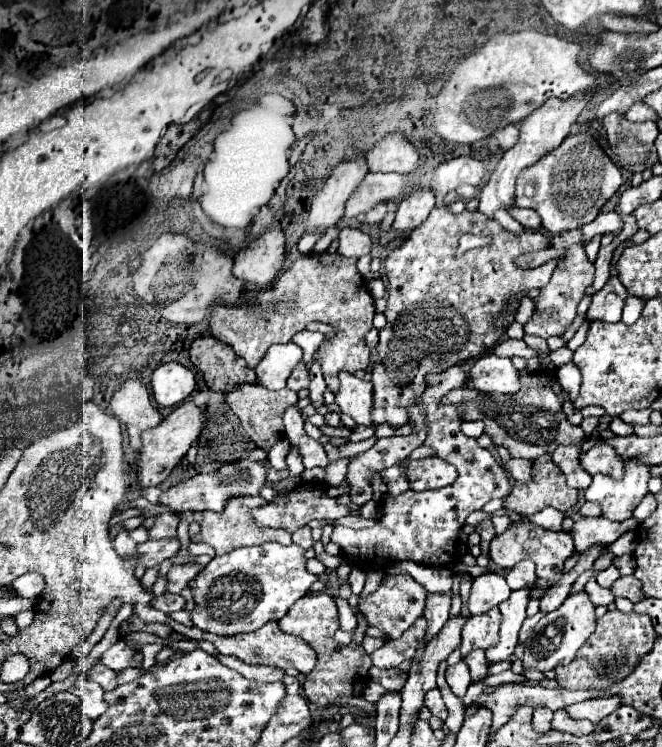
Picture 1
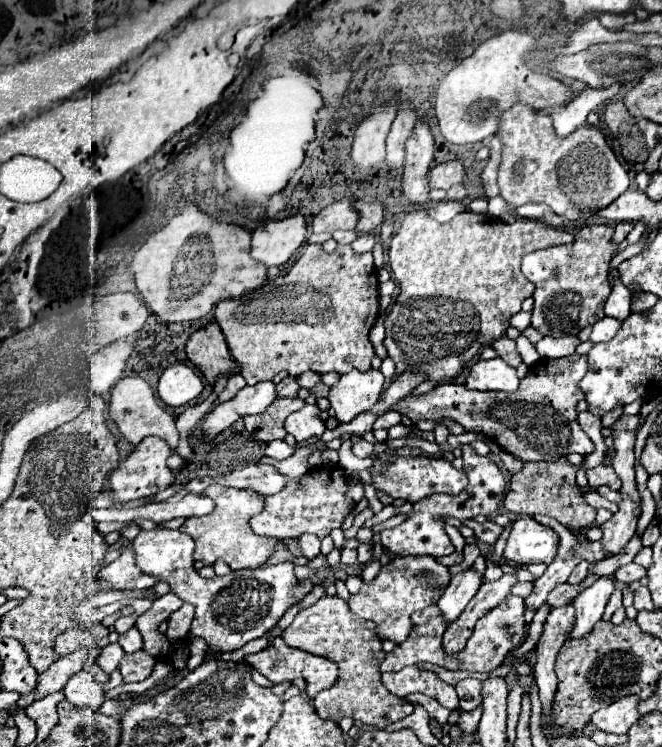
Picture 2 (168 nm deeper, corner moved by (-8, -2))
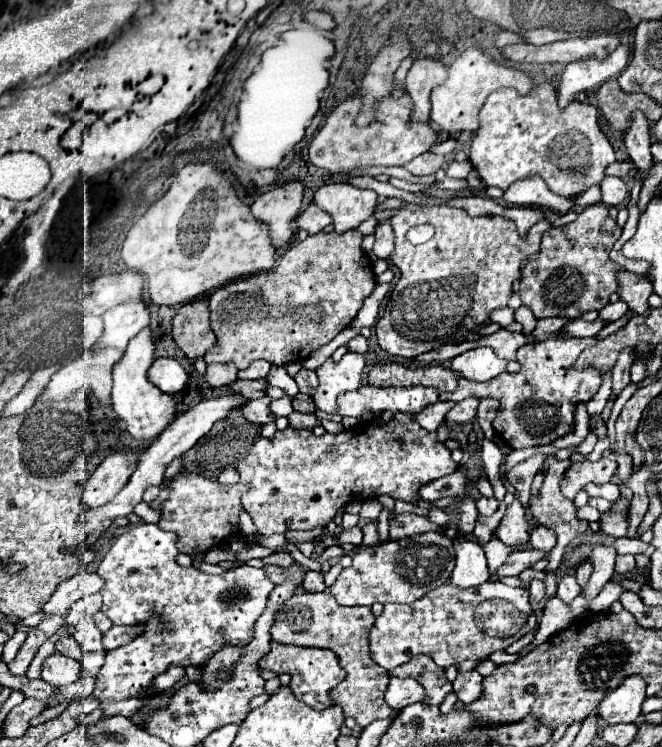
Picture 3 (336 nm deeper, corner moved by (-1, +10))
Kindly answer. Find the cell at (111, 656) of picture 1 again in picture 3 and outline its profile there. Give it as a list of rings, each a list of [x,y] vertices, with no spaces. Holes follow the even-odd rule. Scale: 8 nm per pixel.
[[[84,616],[78,624],[76,624],[76,634],[74,638],[80,642],[84,652],[104,652],[102,646],[102,632],[96,628],[92,616]]]

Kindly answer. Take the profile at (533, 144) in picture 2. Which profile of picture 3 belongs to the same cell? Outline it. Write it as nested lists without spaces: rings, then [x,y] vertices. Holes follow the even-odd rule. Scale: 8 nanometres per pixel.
[[[550,84],[536,86],[526,96],[514,88],[500,88],[486,98],[478,120],[480,128],[470,148],[470,162],[488,186],[508,190],[516,180],[540,176],[554,194],[568,198],[600,186],[606,168],[616,162],[610,142],[598,126],[598,110],[582,102],[560,110]]]

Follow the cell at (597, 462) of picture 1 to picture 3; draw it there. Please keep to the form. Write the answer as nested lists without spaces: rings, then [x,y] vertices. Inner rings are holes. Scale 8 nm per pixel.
[[[606,456],[606,458],[600,458],[596,462],[590,462],[590,460],[584,460],[584,462],[576,462],[568,468],[566,472],[566,478],[560,486],[562,486],[562,494],[570,500],[574,500],[576,492],[580,488],[584,488],[588,482],[596,482],[596,484],[604,484],[612,478],[614,470],[616,470],[616,460],[614,456]]]

